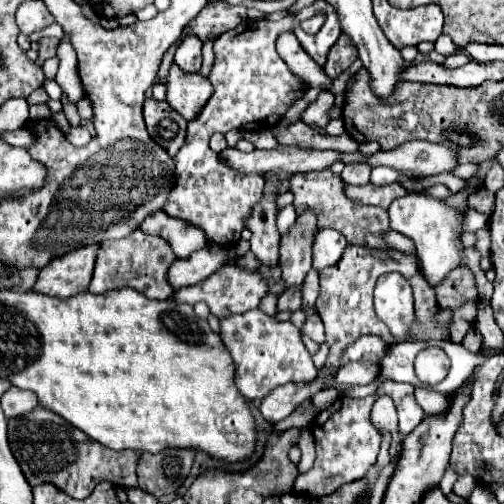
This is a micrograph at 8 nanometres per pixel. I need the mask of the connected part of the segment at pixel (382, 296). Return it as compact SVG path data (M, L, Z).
M390 272L376 282L374 310L392 330L398 342L410 338L408 330L416 322L410 284L398 272Z

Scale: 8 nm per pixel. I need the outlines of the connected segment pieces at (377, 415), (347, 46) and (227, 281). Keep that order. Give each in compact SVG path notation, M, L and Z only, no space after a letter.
M380 394L378 400L372 406L372 422L376 428L389 430L392 435L392 446L390 446L390 456L396 452L396 446L403 441L404 436L398 430L398 416L394 402L390 396Z
M342 34L338 38L338 42L330 48L330 54L328 54L328 62L324 64L324 72L334 80L340 76L342 70L346 70L354 60L358 58L358 50L356 46L352 44L352 40Z
M230 264L230 266L222 266L218 272L214 272L208 280L204 280L200 284L176 290L172 298L178 302L192 304L192 306L196 302L206 302L212 314L216 314L218 318L226 318L230 314L242 314L246 310L258 308L260 300L266 294L268 294L268 282L260 276L258 270L246 270L246 268L240 268L236 264Z

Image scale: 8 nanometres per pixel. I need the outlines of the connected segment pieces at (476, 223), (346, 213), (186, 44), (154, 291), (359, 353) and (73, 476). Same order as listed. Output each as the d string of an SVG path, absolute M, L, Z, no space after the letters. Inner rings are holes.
M466 210L466 222L464 222L464 230L468 232L478 232L480 228L488 228L490 216L480 214L476 210Z
M332 170L326 172L308 172L308 174L294 174L290 180L292 194L294 194L294 206L296 212L302 214L304 210L314 210L318 216L320 228L334 228L346 236L350 244L376 248L376 250L390 250L390 246L384 240L384 234L390 230L388 226L388 212L384 208L358 208L358 204L350 204L346 200L342 188L344 182L332 174Z
M188 36L176 50L174 62L184 70L196 74L202 66L202 42L196 36Z
M136 230L132 232L132 236L126 236L124 240L110 240L106 244L100 244L94 276L92 276L88 290L92 294L102 294L108 290L118 290L118 288L128 286L128 288L142 292L146 298L168 300L172 294L162 292L162 278L166 276L166 270L162 268L168 268L172 260L176 260L174 252L164 238L146 236L142 230Z
M362 336L360 340L354 342L354 346L350 346L344 352L342 364L350 362L350 360L370 360L370 362L380 362L382 356L386 354L388 344L384 340L380 340L378 336Z
M38 406L30 416L8 420L8 440L30 486L42 482L58 484L64 492L74 498L86 498L94 486L102 480L112 484L134 486L136 484L136 452L134 450L112 450L90 440L82 430L68 424L62 416L48 408Z

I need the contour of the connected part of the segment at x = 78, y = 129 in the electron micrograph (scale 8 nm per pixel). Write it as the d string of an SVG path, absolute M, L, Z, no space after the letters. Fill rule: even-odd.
M70 126L70 130L66 132L66 138L74 144L74 146L84 146L90 142L90 132L84 126Z

